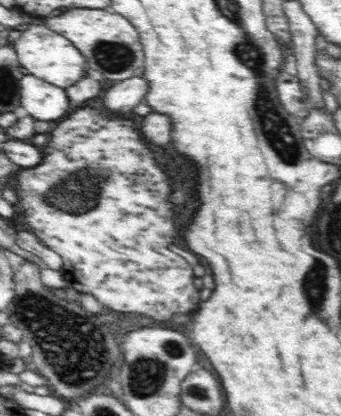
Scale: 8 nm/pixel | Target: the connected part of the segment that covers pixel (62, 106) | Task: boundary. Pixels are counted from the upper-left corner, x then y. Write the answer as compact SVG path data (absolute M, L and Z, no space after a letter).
M29 73L20 81L20 103L38 121L56 121L72 112L65 89L58 89Z

